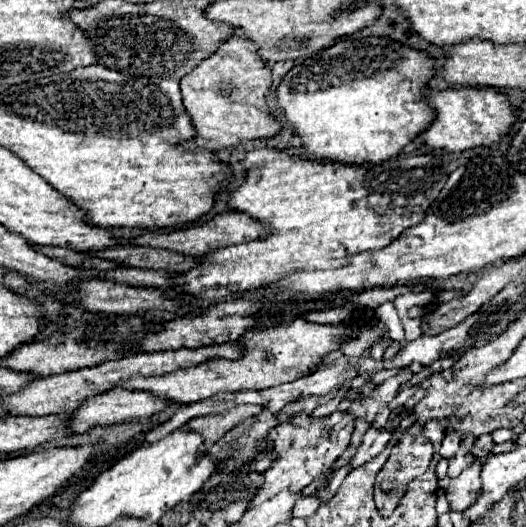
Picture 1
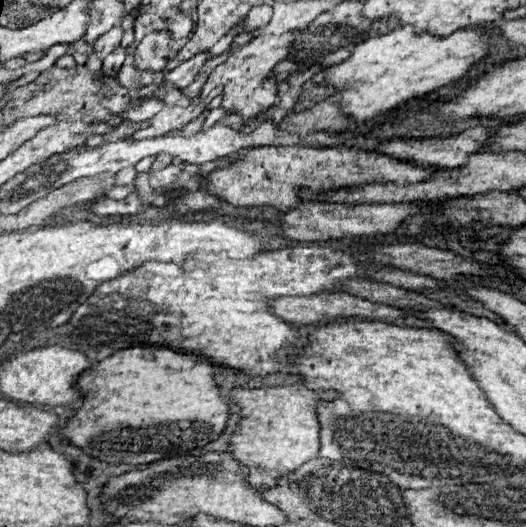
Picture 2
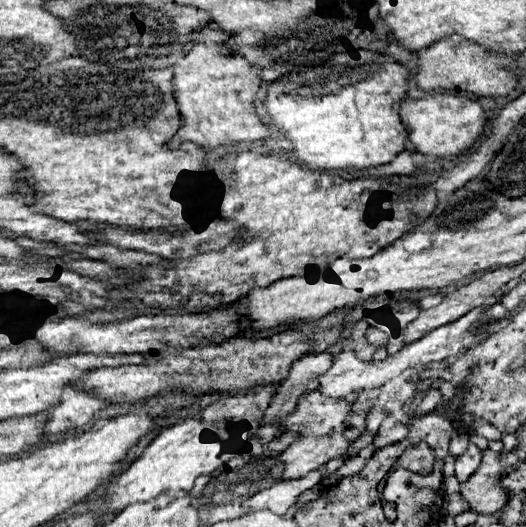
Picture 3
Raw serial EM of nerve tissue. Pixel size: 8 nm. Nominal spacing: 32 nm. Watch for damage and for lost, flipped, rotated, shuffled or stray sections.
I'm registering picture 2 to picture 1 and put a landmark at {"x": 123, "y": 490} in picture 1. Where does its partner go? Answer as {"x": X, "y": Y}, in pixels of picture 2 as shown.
{"x": 439, "y": 58}

